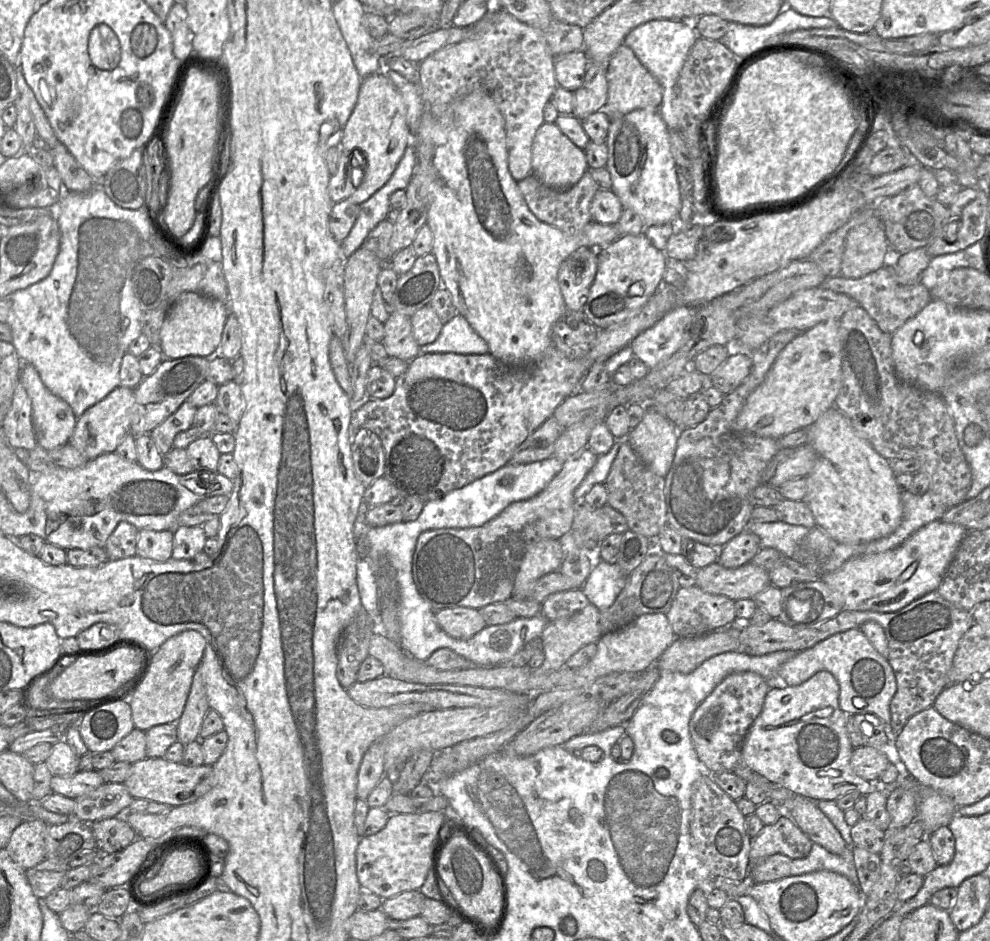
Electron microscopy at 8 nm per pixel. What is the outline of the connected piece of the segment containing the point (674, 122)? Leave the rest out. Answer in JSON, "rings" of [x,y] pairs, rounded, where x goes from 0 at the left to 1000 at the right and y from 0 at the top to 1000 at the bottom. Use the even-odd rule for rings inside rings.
{"rings":[[[664,20],[640,30],[630,41],[630,47],[638,52],[669,92],[670,103],[665,119],[677,139],[685,139],[685,125],[680,117],[682,89],[704,40],[701,21]]]}

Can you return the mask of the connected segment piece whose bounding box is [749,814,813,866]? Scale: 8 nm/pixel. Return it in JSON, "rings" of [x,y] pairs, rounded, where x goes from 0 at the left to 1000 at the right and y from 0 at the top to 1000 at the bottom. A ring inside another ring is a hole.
{"rings":[[[793,865],[777,877],[772,877],[763,891],[759,891],[758,920],[766,913],[791,908],[798,913],[816,910],[821,895]]]}

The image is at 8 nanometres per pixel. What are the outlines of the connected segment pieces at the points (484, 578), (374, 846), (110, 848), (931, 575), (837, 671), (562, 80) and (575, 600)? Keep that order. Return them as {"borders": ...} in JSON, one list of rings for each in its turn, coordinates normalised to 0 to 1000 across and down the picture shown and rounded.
{"borders":[[[[590,476],[570,490],[566,502],[544,525],[516,535],[486,559],[426,565],[416,595],[416,611],[424,632],[438,648],[458,645],[485,647],[514,637],[532,580],[548,573],[565,573],[577,563],[584,533],[580,522],[603,487],[598,478]]],[[[432,862],[428,864],[394,865],[393,870],[383,884],[364,891],[360,903],[360,929],[366,946],[373,947],[386,956],[406,948],[423,946],[431,929],[436,926],[440,904],[453,885],[463,878],[463,869],[454,862]]],[[[121,867],[92,875],[100,908],[111,908],[127,901],[139,887],[135,880]]],[[[945,553],[922,566],[907,581],[895,587],[861,593],[846,605],[830,611],[829,616],[852,637],[853,648],[905,650],[923,638],[945,627],[953,616],[961,594],[977,566],[977,562],[962,556]]],[[[869,667],[845,673],[821,688],[807,692],[786,713],[788,727],[806,729],[827,713],[838,714],[847,728],[847,750],[857,760],[883,759],[898,775],[899,747],[906,734],[903,713],[897,701],[889,696]]],[[[590,53],[572,56],[561,62],[561,84],[564,92],[580,99],[589,89],[595,62]]],[[[577,626],[555,632],[547,643],[548,654],[555,659],[573,657],[596,642],[588,626]]]]}

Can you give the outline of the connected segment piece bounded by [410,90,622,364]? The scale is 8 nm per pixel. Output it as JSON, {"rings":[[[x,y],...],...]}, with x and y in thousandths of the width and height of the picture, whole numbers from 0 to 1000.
{"rings":[[[479,96],[475,100],[464,104],[443,123],[437,123],[429,113],[423,136],[420,141],[417,141],[414,154],[418,154],[421,167],[419,183],[416,187],[418,187],[419,191],[424,188],[425,194],[433,205],[434,220],[431,238],[437,249],[436,269],[442,281],[446,304],[456,312],[462,333],[470,337],[478,351],[491,362],[494,375],[505,385],[509,387],[525,386],[525,384],[536,383],[538,379],[544,378],[558,368],[556,358],[558,348],[573,330],[564,301],[564,289],[568,278],[585,264],[594,262],[604,266],[620,257],[628,251],[624,240],[597,235],[585,248],[575,251],[564,242],[545,235],[536,225],[522,198],[522,192],[517,188],[513,179],[510,126],[497,103],[488,96]]]}

